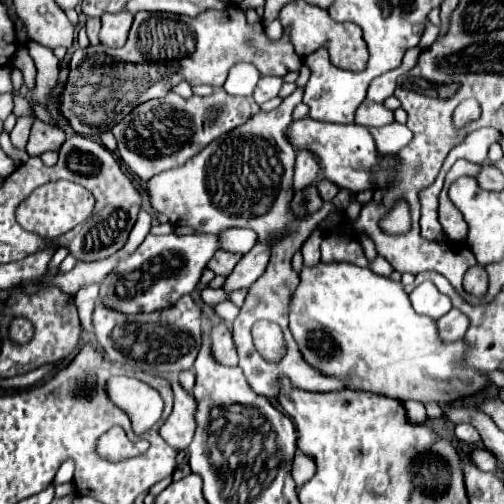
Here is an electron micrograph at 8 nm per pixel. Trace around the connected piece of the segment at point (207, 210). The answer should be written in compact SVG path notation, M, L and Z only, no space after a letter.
M298 87L287 96L281 106L273 112L259 112L249 118L243 126L237 126L229 134L213 140L201 154L193 156L185 166L165 170L149 180L151 204L159 214L165 214L173 226L193 226L197 232L219 234L229 228L251 228L257 232L259 242L277 234L277 230L293 222L289 202L293 196L293 168L295 168L295 148L287 140L287 130L291 126L291 112L302 102L303 87Z

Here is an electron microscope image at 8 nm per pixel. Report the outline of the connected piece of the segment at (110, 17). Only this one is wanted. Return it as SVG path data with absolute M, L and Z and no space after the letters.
M121 10L117 14L103 14L101 16L101 44L105 46L123 46L127 40L127 32L131 28L133 14L129 10Z

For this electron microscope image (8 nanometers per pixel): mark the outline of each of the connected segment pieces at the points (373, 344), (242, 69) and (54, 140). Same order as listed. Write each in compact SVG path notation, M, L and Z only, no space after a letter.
M319 264L315 268L303 268L301 282L291 298L289 330L299 346L301 356L317 372L343 380L349 390L361 390L371 394L385 394L399 402L417 400L421 404L435 402L439 406L453 404L459 398L481 394L491 380L475 366L463 364L469 344L465 340L445 342L439 336L437 324L429 316L415 314L409 294L401 282L373 274L369 268L341 264Z
M235 64L229 72L227 82L223 84L223 90L233 96L253 96L253 90L259 80L259 72L251 64Z
M35 118L25 150L27 150L29 156L39 156L47 150L59 150L63 142L65 142L65 132L63 130Z

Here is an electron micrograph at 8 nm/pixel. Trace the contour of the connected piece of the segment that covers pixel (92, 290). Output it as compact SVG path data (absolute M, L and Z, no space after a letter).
M99 284L83 286L81 292L75 294L75 304L79 310L79 318L85 320L85 330L93 330L93 310L99 300Z

